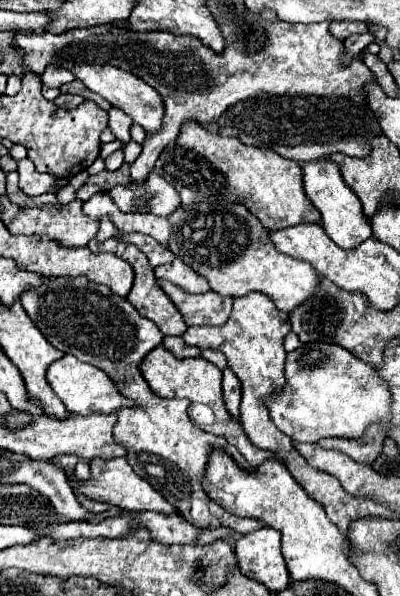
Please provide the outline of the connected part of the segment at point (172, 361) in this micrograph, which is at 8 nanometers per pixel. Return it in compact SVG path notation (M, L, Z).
M159 345L159 347L151 349L151 353L147 353L147 357L139 363L139 371L141 371L143 379L149 383L151 391L155 395L159 395L159 397L179 397L179 399L187 397L191 401L191 405L187 409L189 411L189 419L199 429L227 439L227 443L237 447L237 451L245 457L245 461L251 467L259 467L265 459L275 457L273 453L257 449L255 445L251 445L249 437L243 433L241 423L231 419L231 415L229 415L229 411L225 409L225 403L223 403L221 371L213 363L205 361L203 357L197 357L197 359L177 359L163 345Z

